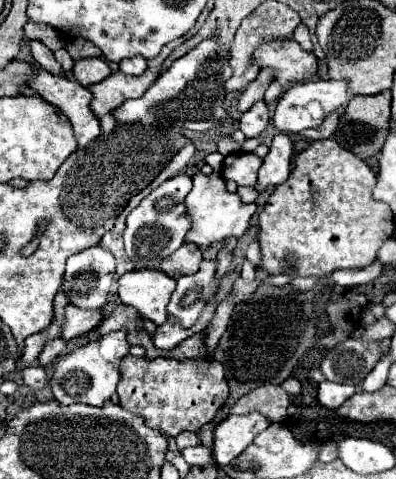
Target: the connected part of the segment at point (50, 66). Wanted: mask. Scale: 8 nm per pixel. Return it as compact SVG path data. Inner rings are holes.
M31 41L29 45L31 45L31 55L33 55L33 59L35 59L35 63L37 63L39 67L43 67L45 71L49 71L49 73L53 73L53 75L59 75L59 77L69 79L71 73L67 73L67 71L61 69L61 65L55 61L51 49L47 49L41 41Z

